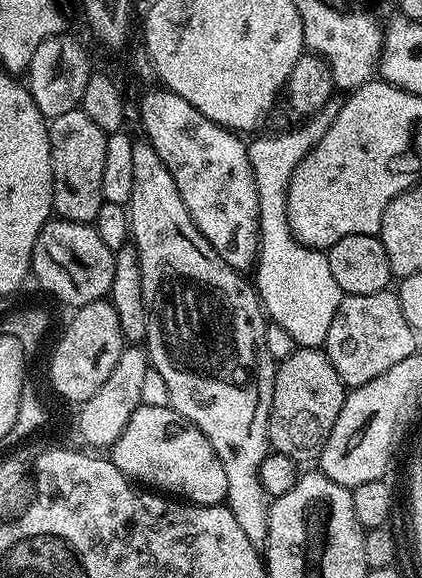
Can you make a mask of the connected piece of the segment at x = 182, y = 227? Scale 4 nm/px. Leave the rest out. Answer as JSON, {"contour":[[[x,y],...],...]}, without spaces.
{"contour":[[[141,137],[141,140],[138,138],[133,144],[131,154],[133,156],[135,185],[131,185],[131,197],[127,204],[127,210],[131,243],[137,249],[137,256],[141,258],[143,301],[149,314],[149,333],[147,336],[149,362],[152,370],[157,371],[159,377],[163,377],[163,381],[167,384],[169,406],[174,407],[187,421],[194,423],[207,437],[207,441],[211,441],[211,445],[223,465],[223,473],[227,473],[227,493],[225,494],[224,506],[228,507],[231,517],[235,517],[239,529],[243,529],[247,541],[258,545],[264,544],[269,532],[271,496],[263,489],[263,481],[259,481],[259,465],[263,465],[266,455],[270,454],[271,451],[269,445],[269,414],[271,413],[273,373],[275,370],[275,360],[271,357],[271,353],[267,353],[267,337],[265,336],[267,316],[261,306],[256,286],[250,280],[248,283],[242,272],[237,271],[231,265],[227,265],[227,261],[223,261],[223,257],[219,257],[219,253],[215,253],[215,249],[207,241],[207,237],[203,237],[203,233],[199,233],[195,221],[191,221],[191,213],[187,213],[187,205],[183,205],[183,197],[179,197],[179,189],[175,189],[175,181],[171,177],[171,173],[167,173],[167,165],[163,165],[163,161],[159,161],[159,153],[155,153],[155,149],[149,144],[148,138]]]}

